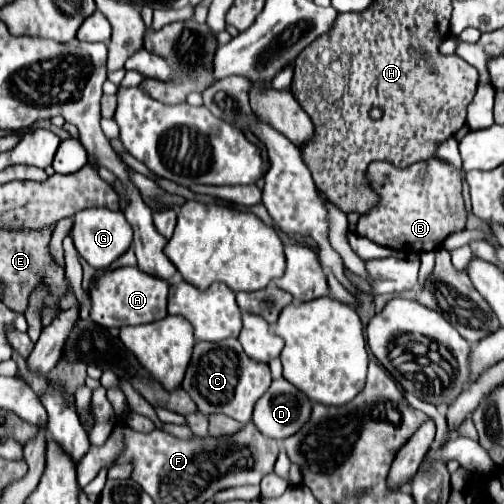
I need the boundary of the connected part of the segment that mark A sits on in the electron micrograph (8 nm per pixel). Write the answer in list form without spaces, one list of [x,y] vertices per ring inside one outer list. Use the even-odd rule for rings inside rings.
[[[121,267],[101,275],[89,291],[91,297],[91,319],[101,327],[125,327],[141,325],[163,319],[167,315],[167,293],[169,283],[157,277],[151,277],[137,267]]]

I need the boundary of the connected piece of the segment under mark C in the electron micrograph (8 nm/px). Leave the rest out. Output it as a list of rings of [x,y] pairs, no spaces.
[[[223,339],[219,343],[199,341],[193,349],[193,357],[183,379],[183,389],[197,403],[201,413],[205,415],[223,413],[241,423],[251,421],[253,405],[269,389],[269,385],[271,385],[269,365],[247,357],[237,339]]]

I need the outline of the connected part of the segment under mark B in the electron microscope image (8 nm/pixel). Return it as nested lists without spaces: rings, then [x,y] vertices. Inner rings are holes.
[[[441,159],[417,161],[405,169],[387,161],[375,161],[367,167],[367,181],[379,201],[359,217],[355,233],[377,245],[419,255],[439,249],[449,235],[465,229],[467,211],[461,195],[461,175]],[[371,173],[377,175],[371,179]]]

